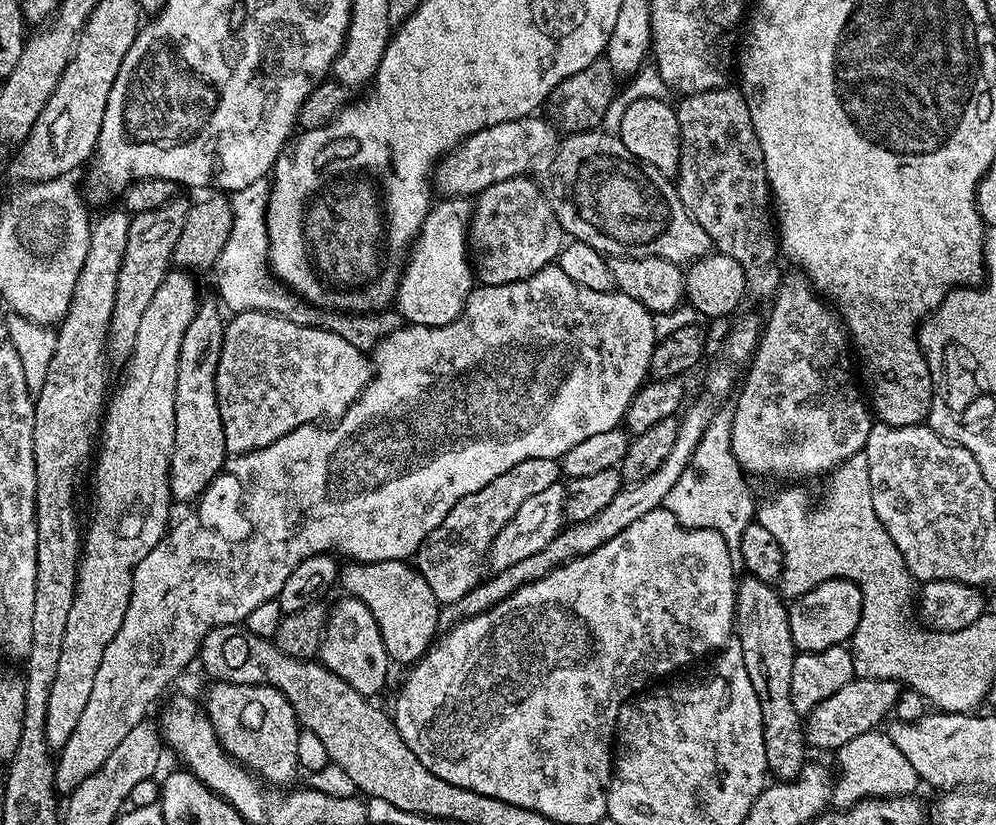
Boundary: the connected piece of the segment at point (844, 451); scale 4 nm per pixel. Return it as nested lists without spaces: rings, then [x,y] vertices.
[[[792,271],[781,279],[771,301],[772,313],[768,321],[763,321],[760,343],[747,367],[748,377],[744,385],[743,380],[739,385],[736,404],[732,408],[732,454],[748,474],[820,476],[823,472],[831,473],[854,454],[863,452],[874,423],[862,388],[852,377],[854,360],[848,357],[850,341],[840,317],[817,295],[803,272]]]

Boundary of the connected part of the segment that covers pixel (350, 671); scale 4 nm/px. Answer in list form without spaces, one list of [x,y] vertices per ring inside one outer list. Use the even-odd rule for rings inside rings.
[[[355,598],[343,599],[336,605],[331,605],[328,623],[324,626],[324,640],[320,644],[318,660],[331,672],[338,674],[338,678],[354,686],[358,694],[376,698],[388,680],[390,659],[386,643],[383,641],[382,631],[375,621],[374,614],[363,601]]]

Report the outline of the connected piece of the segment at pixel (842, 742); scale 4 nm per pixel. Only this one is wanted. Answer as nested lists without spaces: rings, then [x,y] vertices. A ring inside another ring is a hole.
[[[854,678],[846,682],[842,690],[830,694],[826,702],[818,702],[818,706],[814,706],[814,710],[807,713],[804,720],[804,735],[807,743],[811,747],[813,744],[816,748],[835,750],[846,746],[850,738],[858,738],[858,734],[877,731],[895,713],[901,691],[902,685],[898,680]]]

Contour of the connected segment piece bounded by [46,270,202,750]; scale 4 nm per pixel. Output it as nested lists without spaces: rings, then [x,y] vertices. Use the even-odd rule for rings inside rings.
[[[172,270],[169,271],[168,277],[162,282],[162,286],[158,286],[150,306],[146,306],[146,311],[142,313],[142,322],[139,324],[138,334],[134,338],[132,357],[126,362],[128,373],[125,374],[124,381],[120,384],[120,389],[116,393],[114,393],[115,391],[111,393],[110,399],[106,404],[106,411],[102,416],[102,427],[98,432],[98,451],[94,456],[94,464],[96,460],[96,485],[93,486],[92,492],[96,497],[92,500],[92,521],[86,524],[86,531],[82,536],[82,551],[76,570],[76,593],[74,594],[74,602],[70,606],[70,614],[66,618],[66,634],[62,634],[62,654],[58,657],[58,674],[54,678],[54,686],[50,686],[50,699],[48,699],[48,705],[46,706],[46,742],[49,749],[52,750],[62,749],[66,746],[66,742],[70,742],[70,734],[74,734],[74,726],[78,726],[78,718],[82,718],[82,709],[86,707],[86,702],[90,699],[90,689],[94,687],[94,674],[98,674],[98,666],[102,666],[102,654],[106,654],[106,646],[110,646],[114,634],[118,634],[118,630],[122,626],[122,618],[126,614],[126,606],[130,602],[130,594],[132,593],[134,570],[138,566],[138,562],[142,562],[142,558],[146,558],[146,554],[150,554],[150,550],[160,547],[160,539],[164,537],[164,533],[170,527],[168,511],[174,507],[174,501],[168,475],[170,474],[170,458],[172,457],[172,447],[174,446],[178,358],[182,350],[182,338],[186,338],[186,326],[190,326],[190,322],[194,322],[196,309],[202,303],[201,297],[196,297],[196,280],[192,276],[195,275],[188,270]]]

